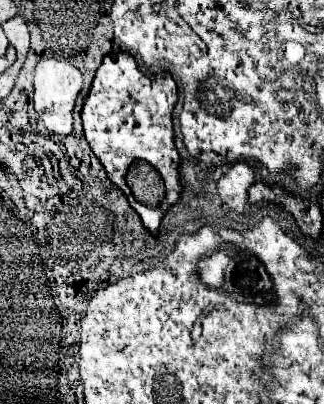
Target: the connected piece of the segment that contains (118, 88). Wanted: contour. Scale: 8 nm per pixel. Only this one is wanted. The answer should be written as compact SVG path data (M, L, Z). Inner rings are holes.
M111 52L103 58L101 66L97 68L95 80L91 84L89 94L83 100L83 110L81 110L83 132L91 150L105 166L113 184L125 190L131 206L137 210L143 224L153 234L157 234L161 218L163 218L163 210L161 210L163 202L165 206L171 206L179 200L179 194L181 194L181 182L179 182L181 158L173 142L173 118L171 118L175 102L177 102L177 84L169 72L161 72L149 78L141 74L131 54ZM135 160L147 160L163 176L165 198L155 208L135 202L133 194L123 184L125 174Z

